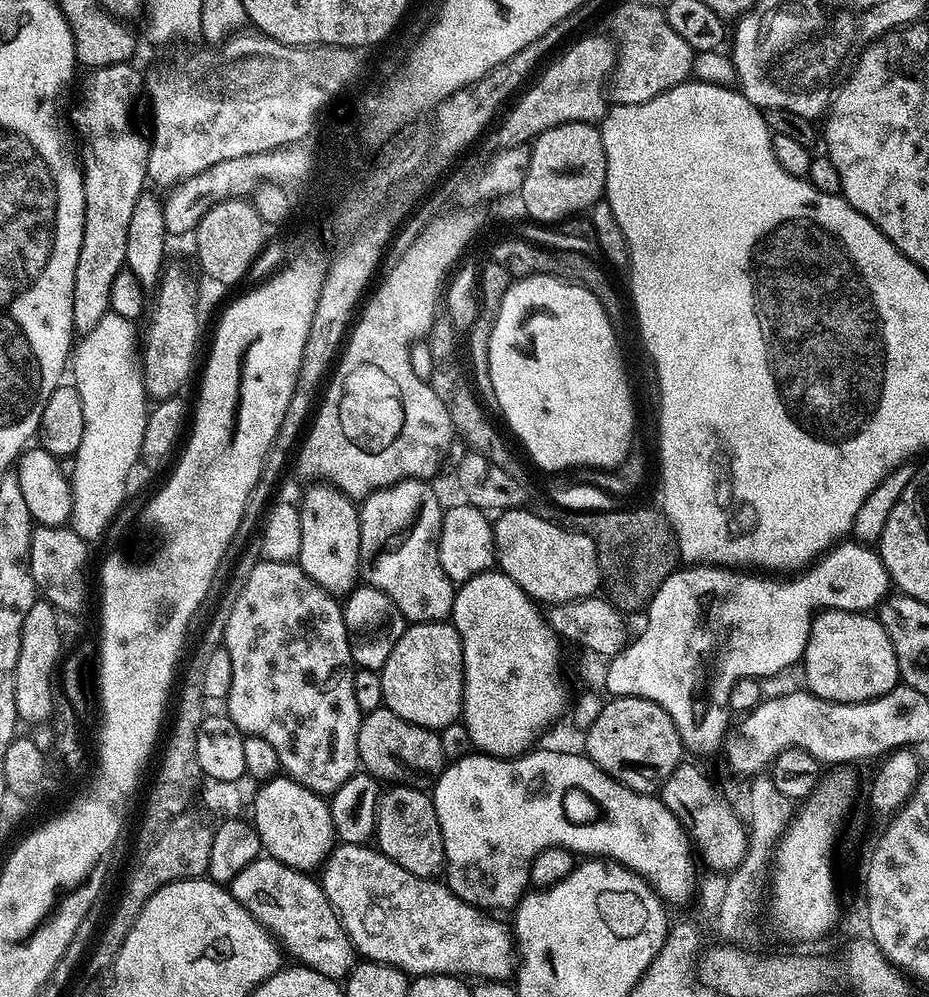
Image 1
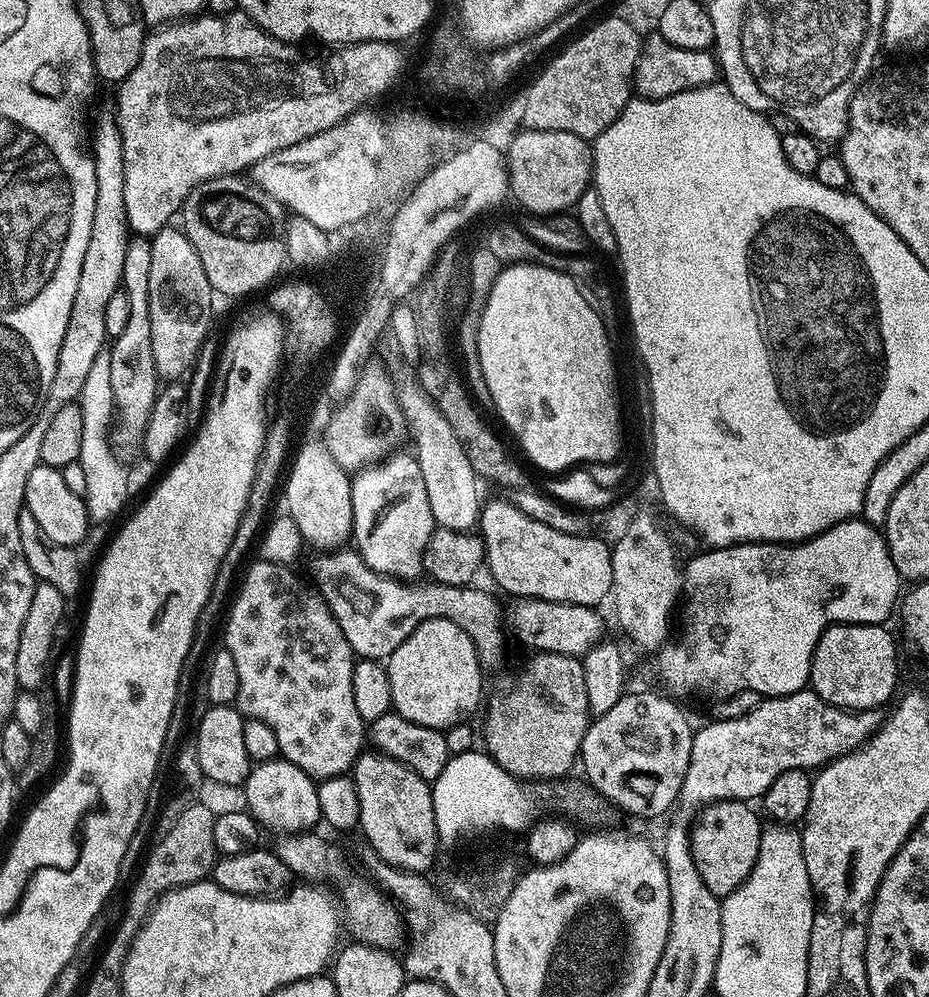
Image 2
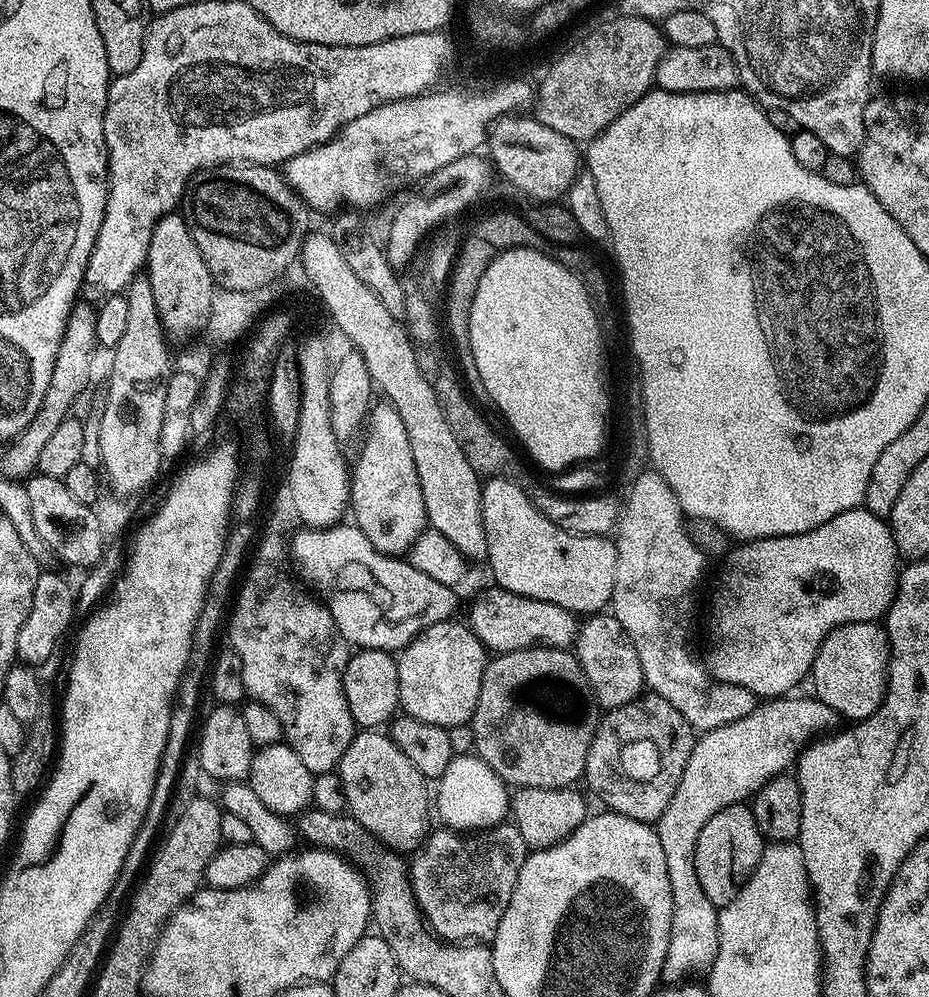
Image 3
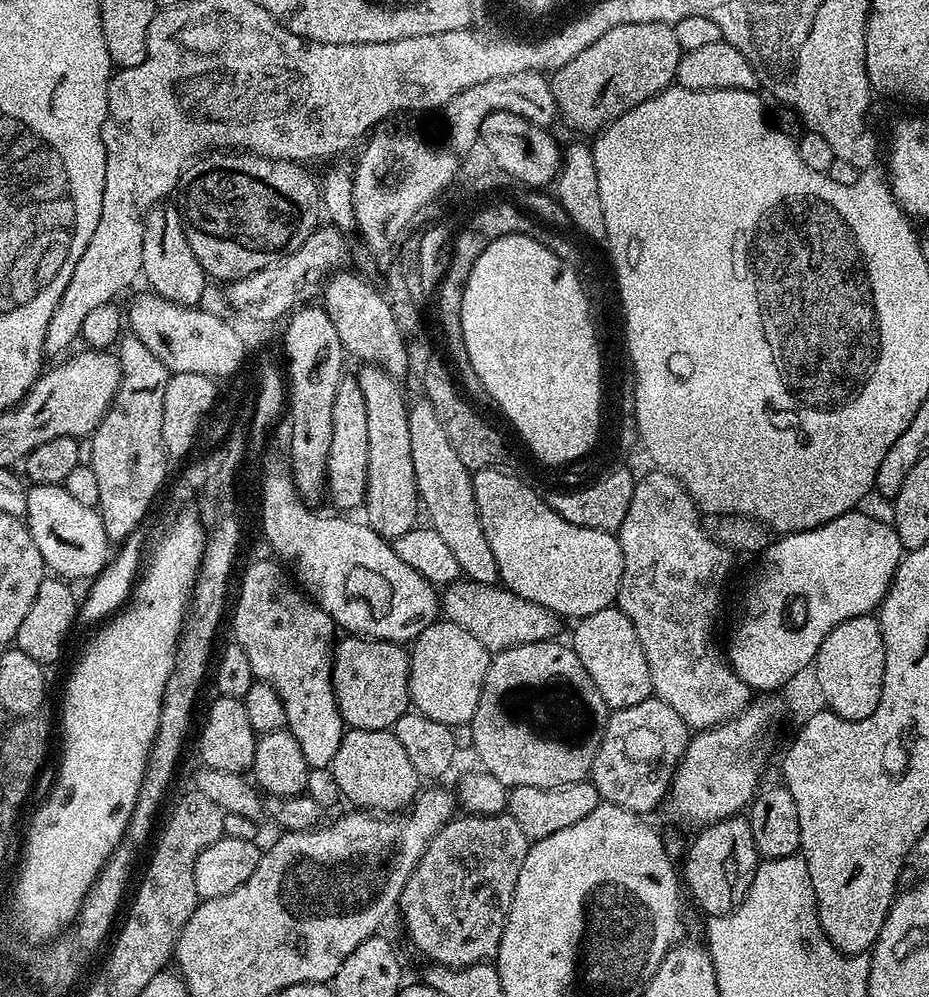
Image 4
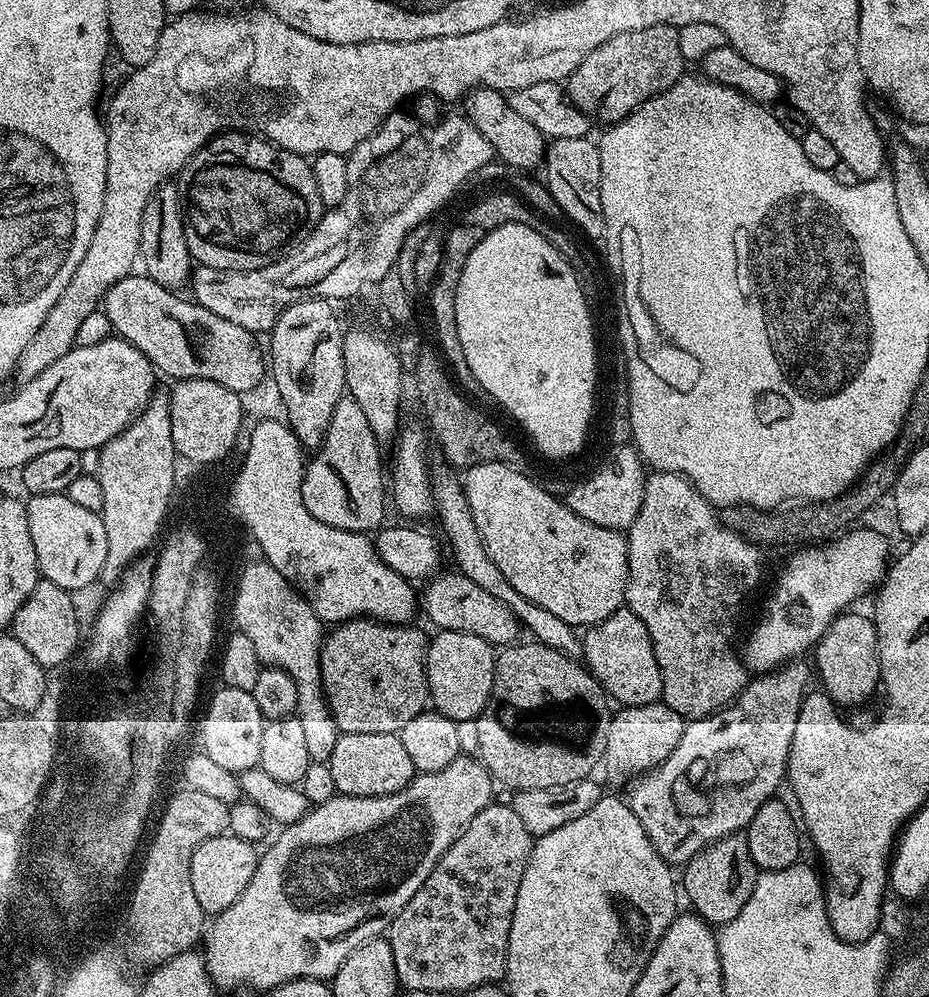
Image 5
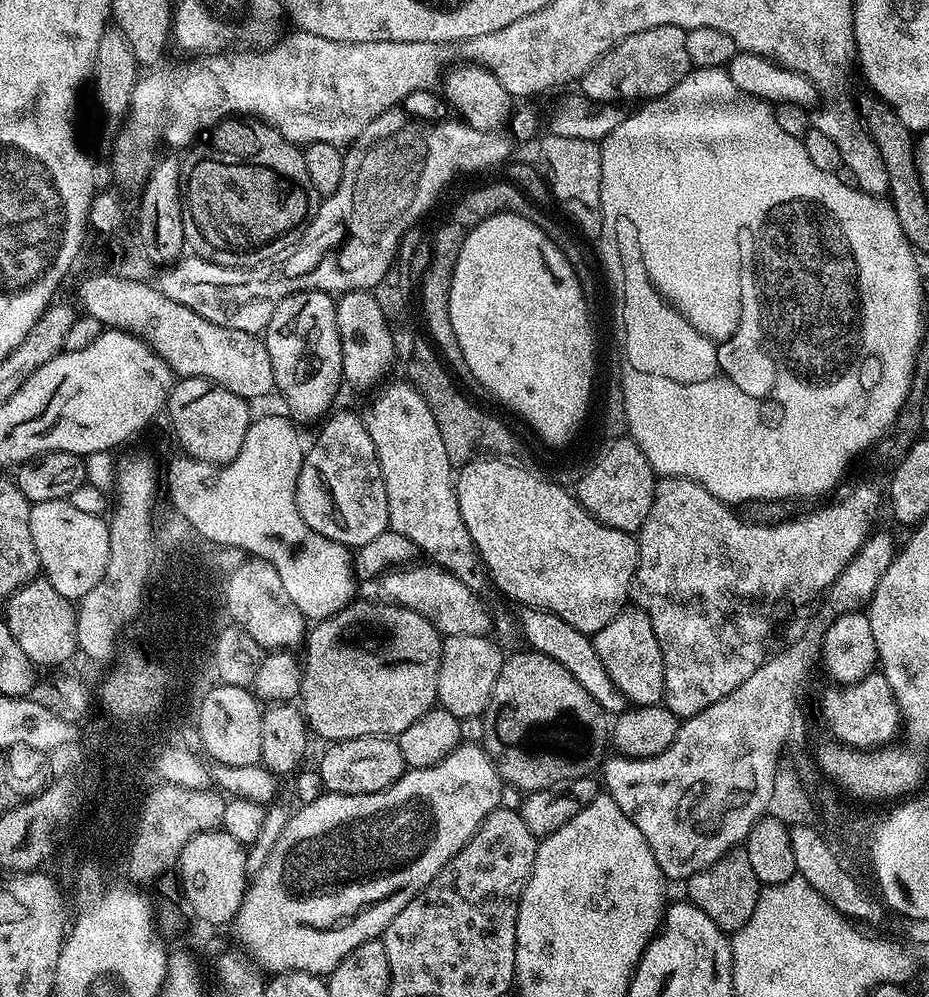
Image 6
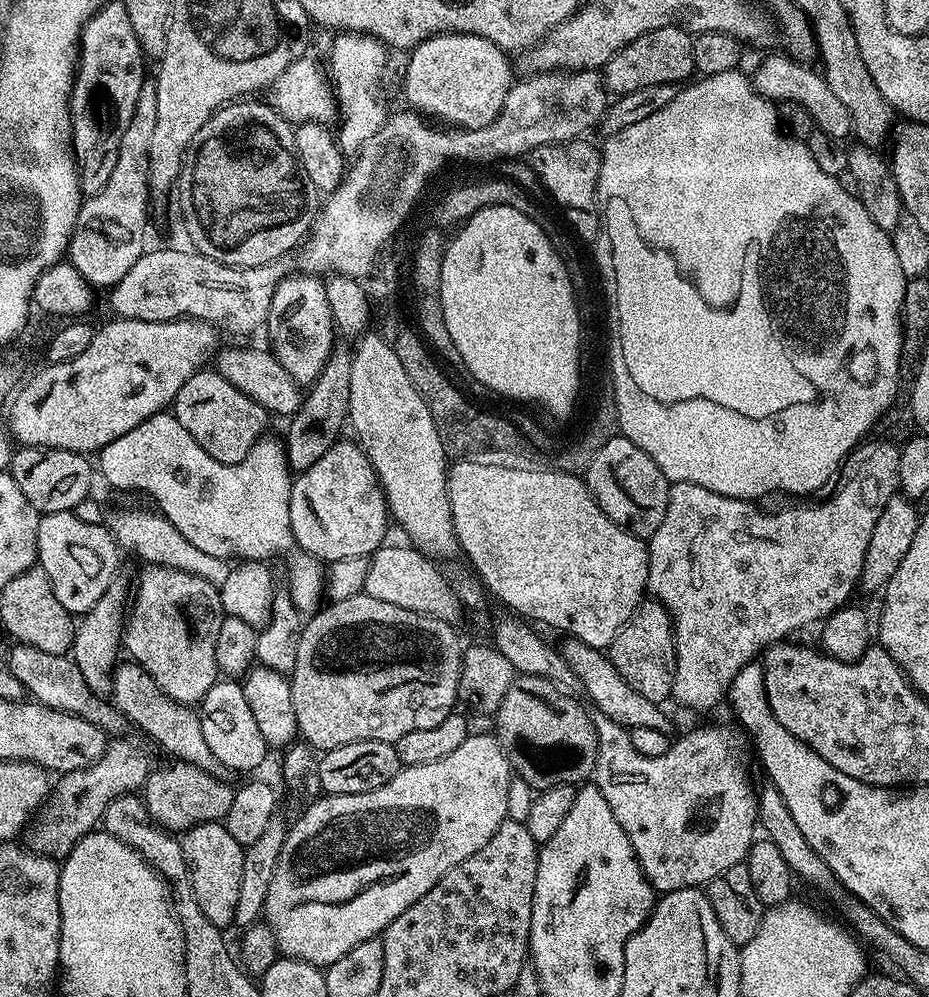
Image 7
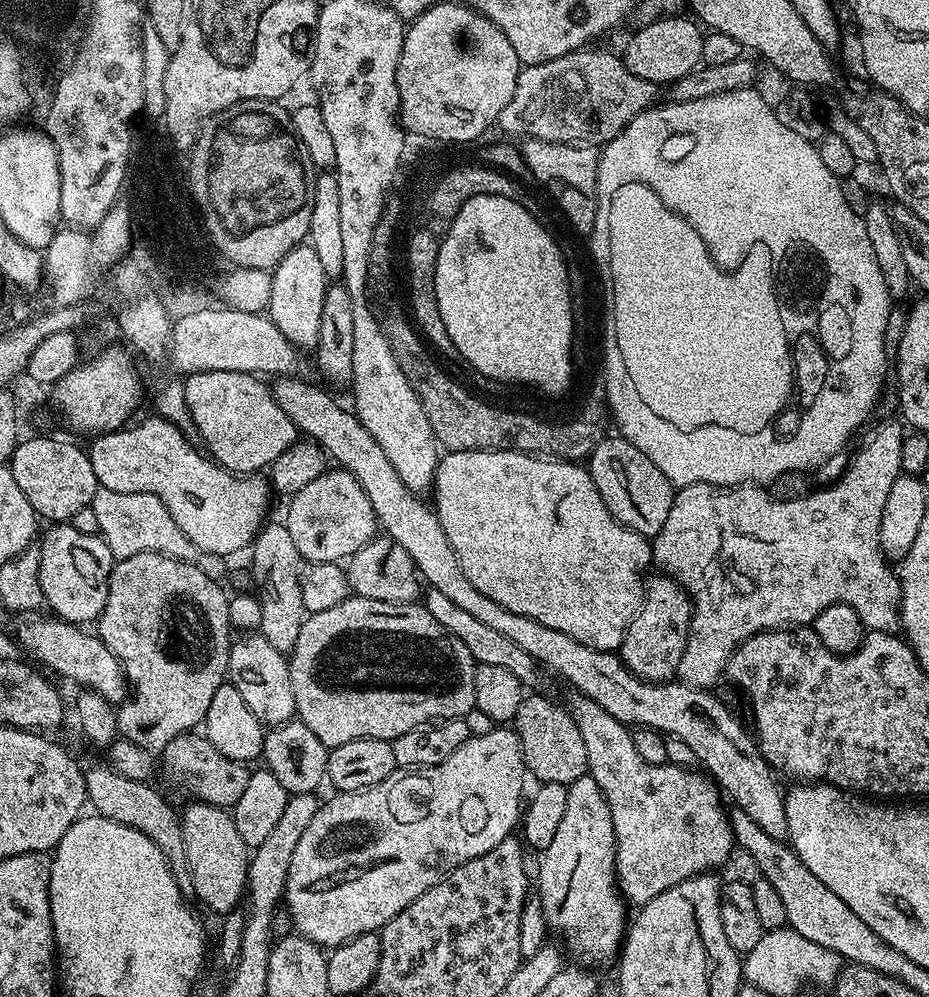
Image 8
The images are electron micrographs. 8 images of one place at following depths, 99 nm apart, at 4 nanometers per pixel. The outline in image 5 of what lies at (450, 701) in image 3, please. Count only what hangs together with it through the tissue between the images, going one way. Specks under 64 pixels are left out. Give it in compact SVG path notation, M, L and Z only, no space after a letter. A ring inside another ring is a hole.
M449 628L437 631L437 636L427 641L426 651L422 661L422 675L426 681L426 696L431 707L451 720L475 720L484 707L488 705L488 699L492 693L494 682L494 670L496 669L497 653L493 645L487 644L478 634L466 634Z

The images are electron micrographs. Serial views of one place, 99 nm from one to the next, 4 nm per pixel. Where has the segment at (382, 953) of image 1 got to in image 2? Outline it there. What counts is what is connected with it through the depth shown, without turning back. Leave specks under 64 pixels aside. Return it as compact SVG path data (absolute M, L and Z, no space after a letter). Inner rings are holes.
M316 834L285 835L283 839L281 839L284 841L282 841L281 844L278 846L275 845L274 851L276 855L280 857L280 861L288 868L289 873L291 873L293 877L305 876L305 878L308 879L305 881L308 881L308 882L324 882L320 880L329 880L329 882L332 884L340 884L340 900L338 896L338 904L339 904L339 907L342 909L342 920L343 920L343 923L346 925L346 932L349 932L349 934L352 935L349 937L351 937L353 941L356 941L362 944L369 944L370 946L374 946L375 948L387 948L389 950L396 950L396 947L398 947L400 944L400 939L402 939L404 936L404 920L402 917L400 917L399 910L396 909L397 901L395 899L390 898L389 893L385 891L385 889L381 887L379 883L373 882L373 884L371 884L371 882L368 881L367 878L364 876L348 876L348 868L346 865L344 865L344 856L342 853L340 853L339 846L336 844L331 844L331 842L328 841L327 838L324 836L312 836L312 835L316 835Z

